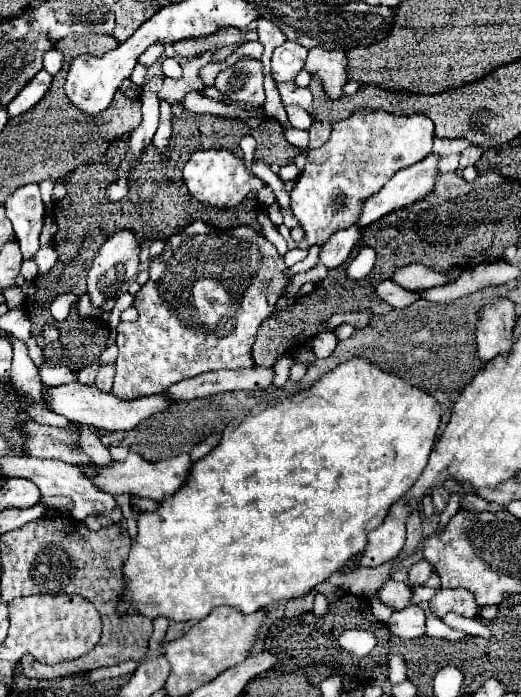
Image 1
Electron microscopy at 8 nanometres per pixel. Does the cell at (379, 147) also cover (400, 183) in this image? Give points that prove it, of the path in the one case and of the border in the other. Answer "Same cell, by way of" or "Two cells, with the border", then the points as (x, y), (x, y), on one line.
Two cells, with the border (374, 193), (379, 191), (387, 183), (387, 180), (390, 180), (400, 169), (405, 169), (410, 167), (410, 165), (414, 165), (414, 163), (420, 162)

